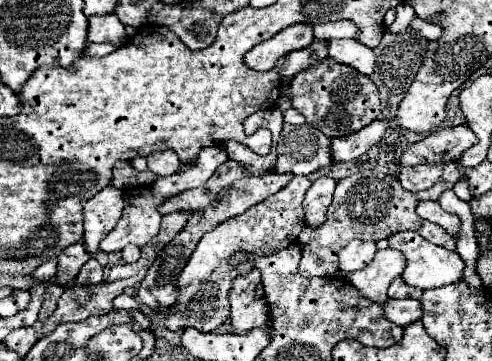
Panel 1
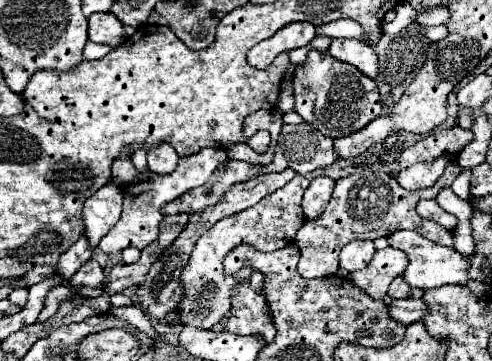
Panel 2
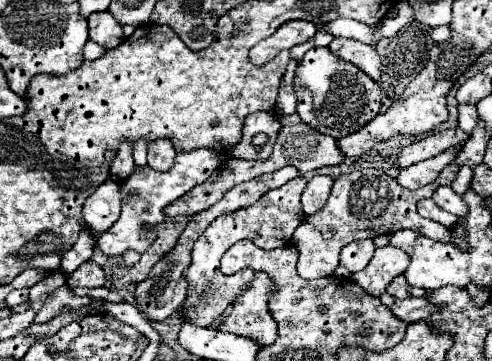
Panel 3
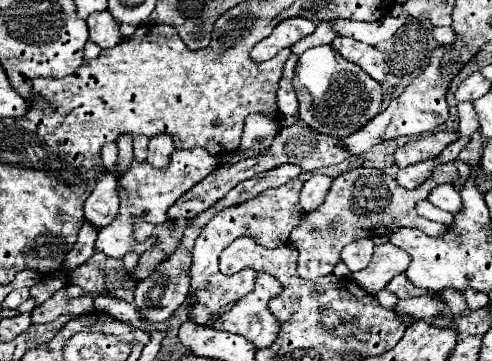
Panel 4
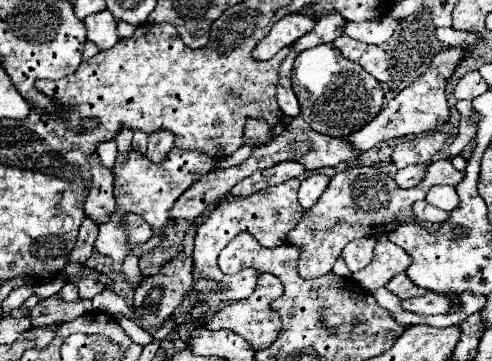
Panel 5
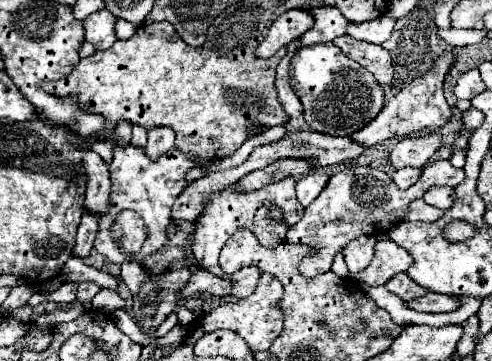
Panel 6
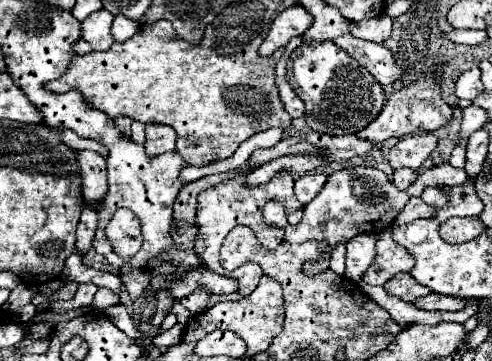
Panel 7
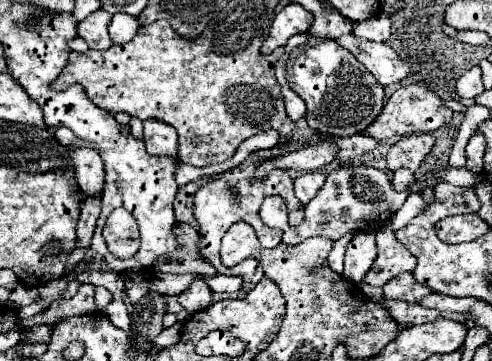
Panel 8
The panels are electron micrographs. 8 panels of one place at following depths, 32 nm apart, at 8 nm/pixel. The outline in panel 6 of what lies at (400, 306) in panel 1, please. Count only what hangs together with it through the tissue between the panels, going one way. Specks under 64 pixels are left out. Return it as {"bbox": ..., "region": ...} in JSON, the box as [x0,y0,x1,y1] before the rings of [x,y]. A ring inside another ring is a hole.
{"bbox":[406,292,462,312],"region":[[[428,292],[426,296],[416,298],[416,300],[410,300],[406,304],[410,308],[418,310],[418,312],[452,312],[452,310],[458,310],[462,306],[458,298],[436,294],[436,292]]]}

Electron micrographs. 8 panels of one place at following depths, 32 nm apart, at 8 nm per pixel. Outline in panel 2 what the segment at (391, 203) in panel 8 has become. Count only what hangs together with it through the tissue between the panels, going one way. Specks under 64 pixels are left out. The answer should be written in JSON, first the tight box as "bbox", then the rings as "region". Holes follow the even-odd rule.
{"bbox":[294,162,460,278],"region":[[[450,162],[434,186],[416,192],[404,190],[396,182],[396,178],[376,170],[364,170],[336,180],[326,210],[320,214],[320,218],[306,220],[294,236],[294,244],[300,248],[300,276],[304,278],[334,276],[338,270],[338,254],[342,246],[346,246],[352,240],[376,240],[380,236],[390,236],[396,230],[416,230],[436,244],[452,246],[452,232],[448,232],[436,222],[420,218],[416,212],[416,204],[422,198],[434,198],[438,190],[450,186],[458,174],[460,166],[456,162]]]}

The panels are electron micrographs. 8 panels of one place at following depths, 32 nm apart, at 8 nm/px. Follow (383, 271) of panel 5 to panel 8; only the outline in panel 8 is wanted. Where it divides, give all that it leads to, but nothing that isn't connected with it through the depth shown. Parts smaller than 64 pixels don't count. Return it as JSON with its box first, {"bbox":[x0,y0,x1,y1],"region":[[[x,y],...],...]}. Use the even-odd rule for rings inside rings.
{"bbox":[364,228,416,286],"region":[[[382,228],[376,232],[378,256],[366,274],[364,282],[370,286],[384,286],[388,280],[402,272],[412,272],[416,268],[416,258],[400,244],[392,230]]]}

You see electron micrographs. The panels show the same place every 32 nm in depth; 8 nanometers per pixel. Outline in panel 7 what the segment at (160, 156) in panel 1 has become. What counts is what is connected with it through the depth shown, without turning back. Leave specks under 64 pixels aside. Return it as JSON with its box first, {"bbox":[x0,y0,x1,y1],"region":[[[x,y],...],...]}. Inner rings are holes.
{"bbox":[146,124,177,156],"region":[[[146,124],[146,152],[148,156],[160,156],[164,152],[174,152],[177,134],[172,126]]]}

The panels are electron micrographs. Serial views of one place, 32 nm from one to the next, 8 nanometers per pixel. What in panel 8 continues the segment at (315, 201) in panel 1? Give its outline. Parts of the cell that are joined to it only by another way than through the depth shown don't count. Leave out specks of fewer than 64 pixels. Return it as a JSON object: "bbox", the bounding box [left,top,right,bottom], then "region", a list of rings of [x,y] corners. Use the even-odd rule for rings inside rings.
{"bbox":[294,172,326,204],"region":[[[306,172],[306,174],[300,174],[298,178],[294,178],[294,192],[296,192],[296,198],[302,202],[302,204],[308,204],[316,192],[322,188],[326,176],[322,172]]]}

